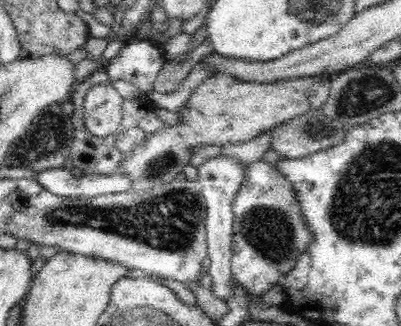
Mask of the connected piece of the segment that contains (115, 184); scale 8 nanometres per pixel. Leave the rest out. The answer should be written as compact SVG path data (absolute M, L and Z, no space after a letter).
M65 168L45 169L36 174L36 181L51 194L60 197L91 198L102 194L120 193L130 189L131 181L120 171L113 174L73 176Z

